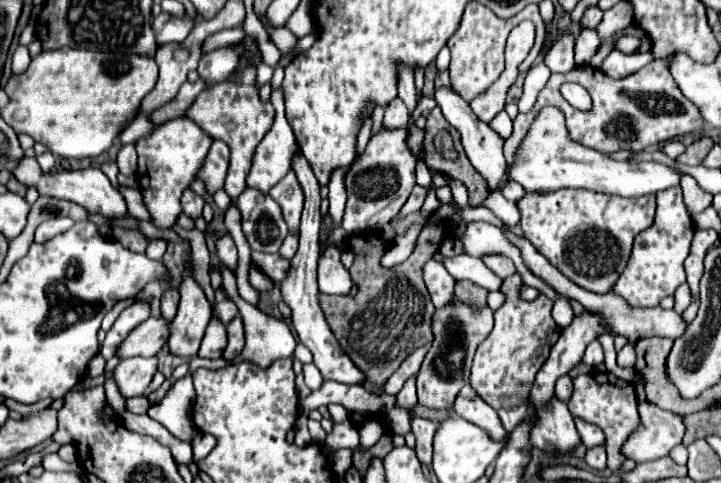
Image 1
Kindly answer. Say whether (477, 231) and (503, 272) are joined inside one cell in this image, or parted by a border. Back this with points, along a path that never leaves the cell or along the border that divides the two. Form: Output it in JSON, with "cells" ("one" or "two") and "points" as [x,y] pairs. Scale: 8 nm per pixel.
{"cells":"two","points":[[481,258],[485,256],[485,253],[500,253],[504,256],[509,256],[514,261],[517,273]]}

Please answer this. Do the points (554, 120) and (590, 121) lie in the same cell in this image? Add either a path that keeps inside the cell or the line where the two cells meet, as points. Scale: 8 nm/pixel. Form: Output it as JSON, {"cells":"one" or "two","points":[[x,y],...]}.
{"cells":"two","points":[[522,143],[530,124],[536,118],[536,114],[545,105],[556,105],[565,114],[571,139],[580,141],[580,144],[608,155]]}

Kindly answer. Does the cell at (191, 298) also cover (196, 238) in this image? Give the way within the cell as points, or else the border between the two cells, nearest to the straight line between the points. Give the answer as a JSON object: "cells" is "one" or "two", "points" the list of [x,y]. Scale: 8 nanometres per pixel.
{"cells":"two","points":[[191,254],[194,264],[194,278],[202,286],[207,300],[214,306]]}

